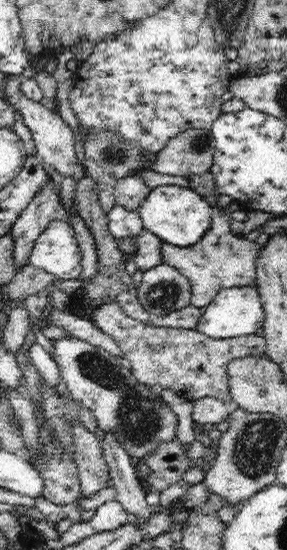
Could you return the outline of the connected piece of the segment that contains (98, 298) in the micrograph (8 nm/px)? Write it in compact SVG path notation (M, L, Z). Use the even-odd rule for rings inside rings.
M84 179L77 183L76 201L78 201L79 217L82 226L86 226L86 232L90 234L90 242L94 248L94 254L97 255L97 269L92 276L79 277L80 288L70 296L70 301L66 303L66 309L71 313L84 312L82 317L86 317L85 309L90 310L90 319L95 319L95 311L108 304L118 304L124 315L134 318L135 320L151 324L160 325L170 328L193 329L196 327L196 321L200 317L201 308L194 307L192 304L182 307L176 311L162 315L149 314L136 299L136 287L132 282L132 276L126 271L128 256L118 249L116 237L111 234L109 228L109 219L106 210L102 208L97 190L90 179Z

